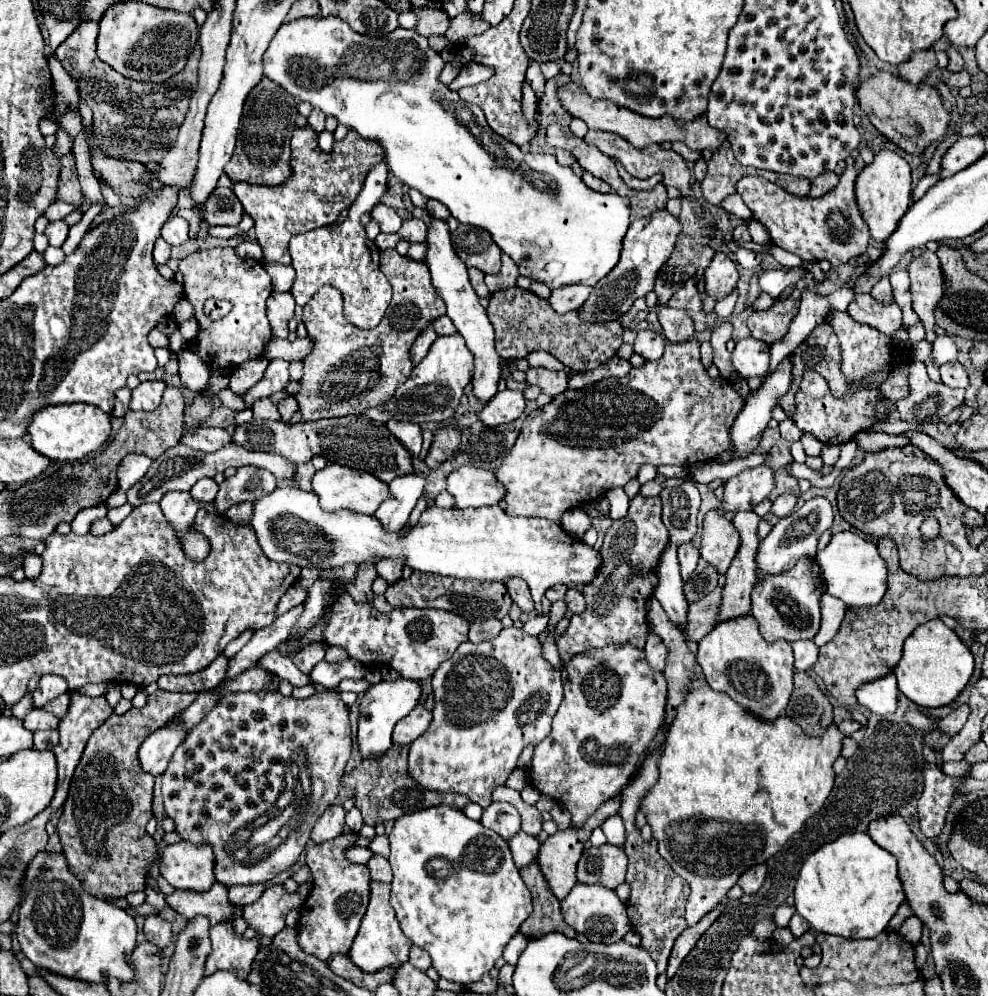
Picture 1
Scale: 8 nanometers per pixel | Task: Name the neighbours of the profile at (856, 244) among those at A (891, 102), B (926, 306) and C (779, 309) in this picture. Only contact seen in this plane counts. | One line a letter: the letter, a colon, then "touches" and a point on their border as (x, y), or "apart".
A: apart
B: apart
C: apart

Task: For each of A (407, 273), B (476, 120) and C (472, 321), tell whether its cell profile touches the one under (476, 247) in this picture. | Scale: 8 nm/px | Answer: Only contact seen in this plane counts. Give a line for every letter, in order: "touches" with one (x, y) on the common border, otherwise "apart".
A: apart
B: touches (485, 231)
C: touches (455, 251)

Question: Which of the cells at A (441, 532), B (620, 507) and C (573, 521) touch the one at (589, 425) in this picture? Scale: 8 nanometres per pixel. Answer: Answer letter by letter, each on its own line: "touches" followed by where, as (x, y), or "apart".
A: touches (532, 516)
B: touches (611, 488)
C: touches (566, 512)

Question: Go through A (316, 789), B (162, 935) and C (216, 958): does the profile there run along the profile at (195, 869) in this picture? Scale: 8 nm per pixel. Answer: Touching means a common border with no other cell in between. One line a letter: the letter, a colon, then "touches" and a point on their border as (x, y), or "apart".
A: touches (212, 853)
B: apart
C: apart

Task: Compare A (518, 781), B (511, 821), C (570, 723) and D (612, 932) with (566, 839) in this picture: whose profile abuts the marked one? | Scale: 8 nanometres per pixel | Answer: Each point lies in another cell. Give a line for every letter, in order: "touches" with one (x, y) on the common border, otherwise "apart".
A: apart
B: apart
C: touches (595, 811)
D: touches (569, 891)

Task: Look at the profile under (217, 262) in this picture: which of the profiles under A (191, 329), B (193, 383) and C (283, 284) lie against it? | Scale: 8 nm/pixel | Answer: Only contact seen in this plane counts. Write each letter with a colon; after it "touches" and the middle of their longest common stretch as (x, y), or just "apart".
A: touches (198, 331)
B: touches (198, 357)
C: touches (268, 274)

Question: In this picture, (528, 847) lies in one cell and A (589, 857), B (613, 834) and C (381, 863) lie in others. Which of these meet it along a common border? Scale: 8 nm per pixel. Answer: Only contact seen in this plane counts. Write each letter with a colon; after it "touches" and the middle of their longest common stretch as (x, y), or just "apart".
A: apart
B: apart
C: apart

